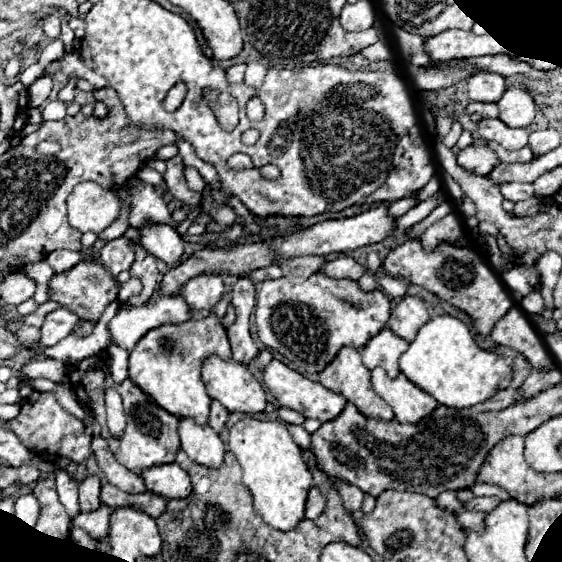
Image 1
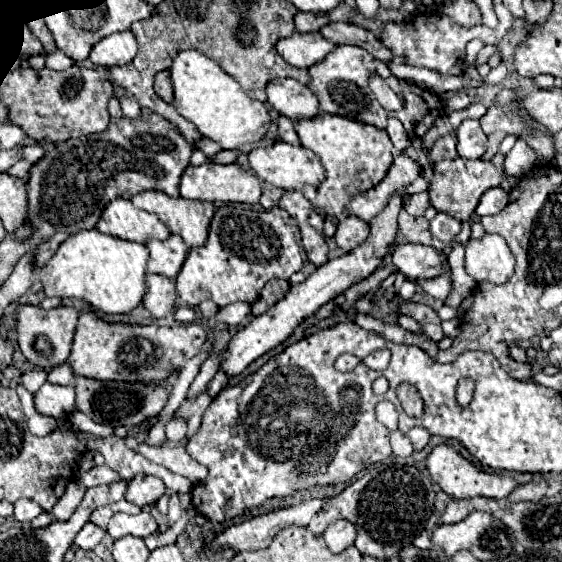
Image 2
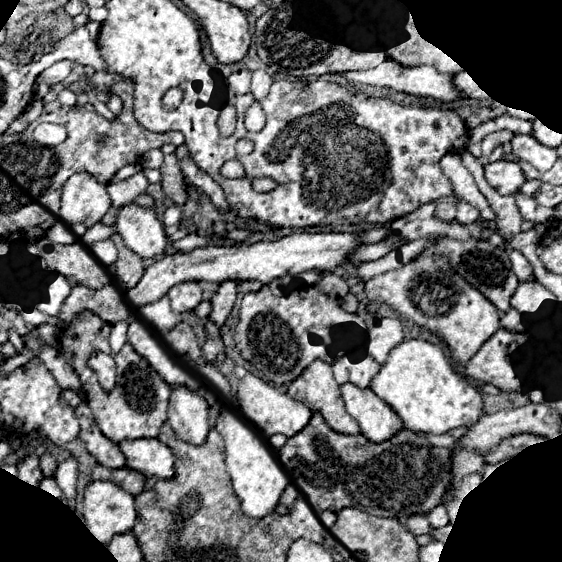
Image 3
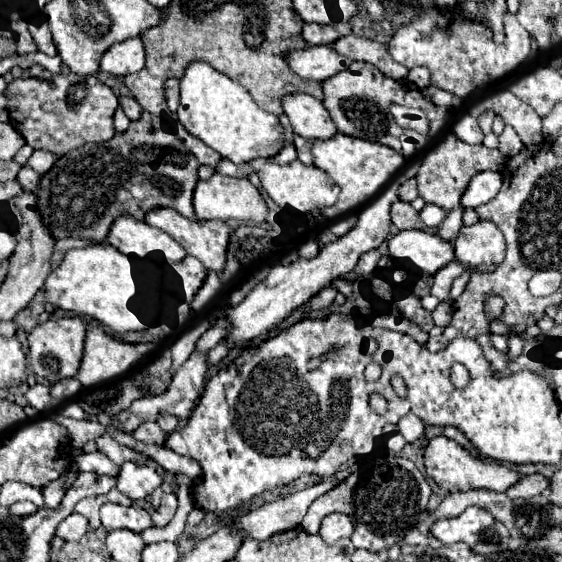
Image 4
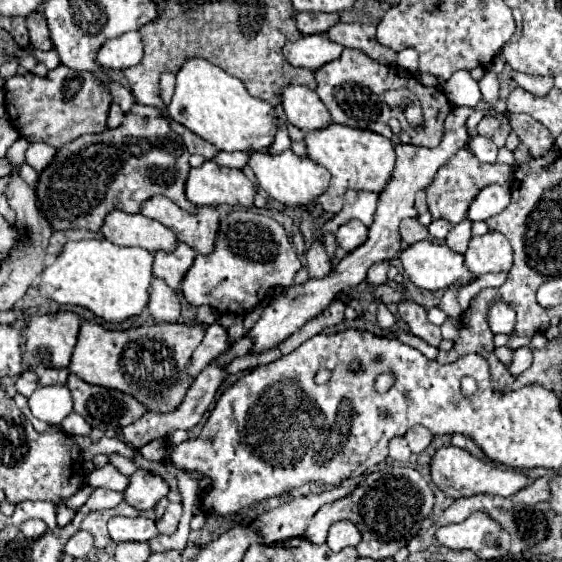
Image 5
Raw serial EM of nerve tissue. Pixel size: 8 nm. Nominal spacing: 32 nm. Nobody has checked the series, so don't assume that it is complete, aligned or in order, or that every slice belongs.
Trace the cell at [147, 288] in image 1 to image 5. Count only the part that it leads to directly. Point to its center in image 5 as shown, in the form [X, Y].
[411, 232]

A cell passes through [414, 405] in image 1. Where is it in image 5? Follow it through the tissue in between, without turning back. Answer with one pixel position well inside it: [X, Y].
[123, 230]

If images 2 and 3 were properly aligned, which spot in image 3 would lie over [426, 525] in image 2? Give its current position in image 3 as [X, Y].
[280, 1]

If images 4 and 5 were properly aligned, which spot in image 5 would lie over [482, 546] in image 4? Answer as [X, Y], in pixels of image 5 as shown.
[485, 551]

